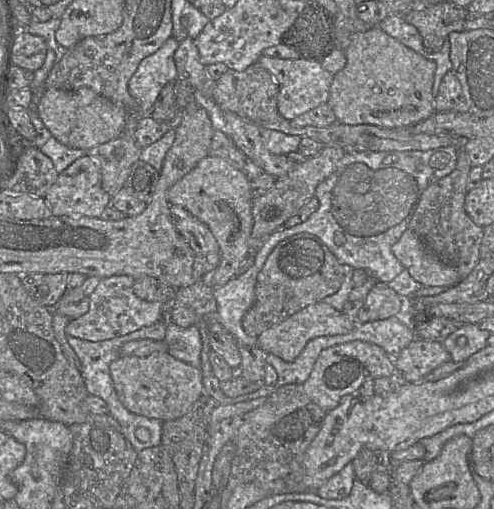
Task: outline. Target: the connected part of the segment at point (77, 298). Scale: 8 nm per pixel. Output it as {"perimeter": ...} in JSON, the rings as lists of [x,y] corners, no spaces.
{"perimeter":[[[88,276],[79,287],[69,288],[59,300],[58,304],[52,308],[52,312],[65,315],[70,320],[87,313],[91,294],[101,279],[98,276]]]}

